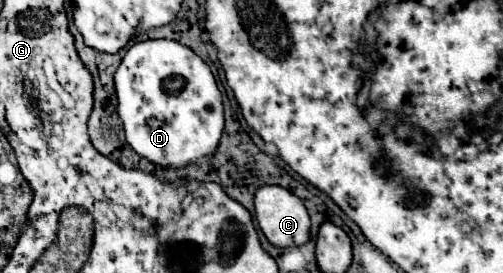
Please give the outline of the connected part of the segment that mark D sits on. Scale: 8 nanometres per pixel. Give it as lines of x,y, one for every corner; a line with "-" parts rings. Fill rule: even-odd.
147,39
125,53
117,73
117,113
131,149
153,165
179,169
217,151
223,133
223,103
207,63
169,39

